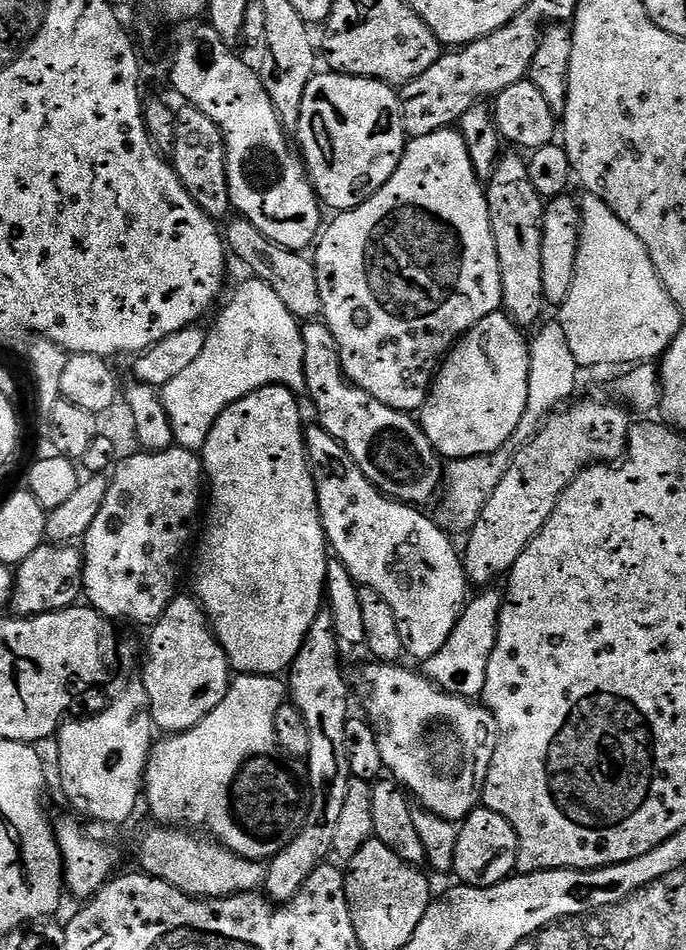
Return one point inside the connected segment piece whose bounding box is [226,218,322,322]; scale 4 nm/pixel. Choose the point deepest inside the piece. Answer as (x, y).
(291, 276)

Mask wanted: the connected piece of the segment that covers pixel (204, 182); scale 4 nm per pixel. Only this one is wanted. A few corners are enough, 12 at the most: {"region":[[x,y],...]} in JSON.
{"region":[[177,111],[170,163],[211,220],[233,211],[224,135]]}

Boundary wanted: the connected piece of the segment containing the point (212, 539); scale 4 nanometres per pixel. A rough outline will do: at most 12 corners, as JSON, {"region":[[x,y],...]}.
{"region":[[298,396],[202,449],[194,595],[237,673],[287,673],[330,549]]}

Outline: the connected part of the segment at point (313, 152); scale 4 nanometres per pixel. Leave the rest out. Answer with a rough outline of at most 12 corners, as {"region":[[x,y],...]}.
{"region":[[321,71],[294,136],[337,213],[388,181],[406,133],[397,89]]}

